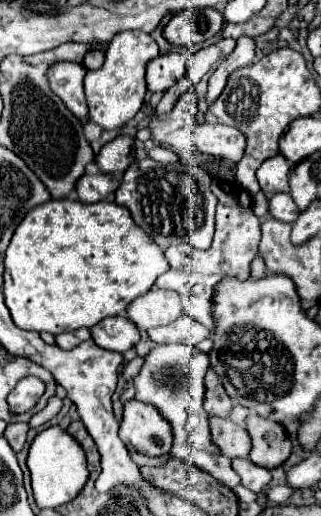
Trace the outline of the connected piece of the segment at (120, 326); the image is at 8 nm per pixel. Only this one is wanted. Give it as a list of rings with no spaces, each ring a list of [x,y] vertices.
[[[121,315],[105,317],[97,325],[93,325],[89,331],[91,331],[91,339],[99,347],[117,351],[117,353],[123,353],[135,347],[139,341],[139,329],[127,317],[121,317]]]

